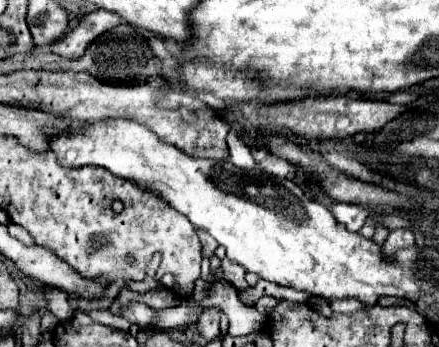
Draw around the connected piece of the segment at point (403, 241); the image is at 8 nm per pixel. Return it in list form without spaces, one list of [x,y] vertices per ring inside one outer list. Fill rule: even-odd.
[[[394,230],[388,234],[384,246],[382,246],[382,256],[390,258],[394,256],[400,248],[408,248],[414,244],[414,234],[410,230]]]

